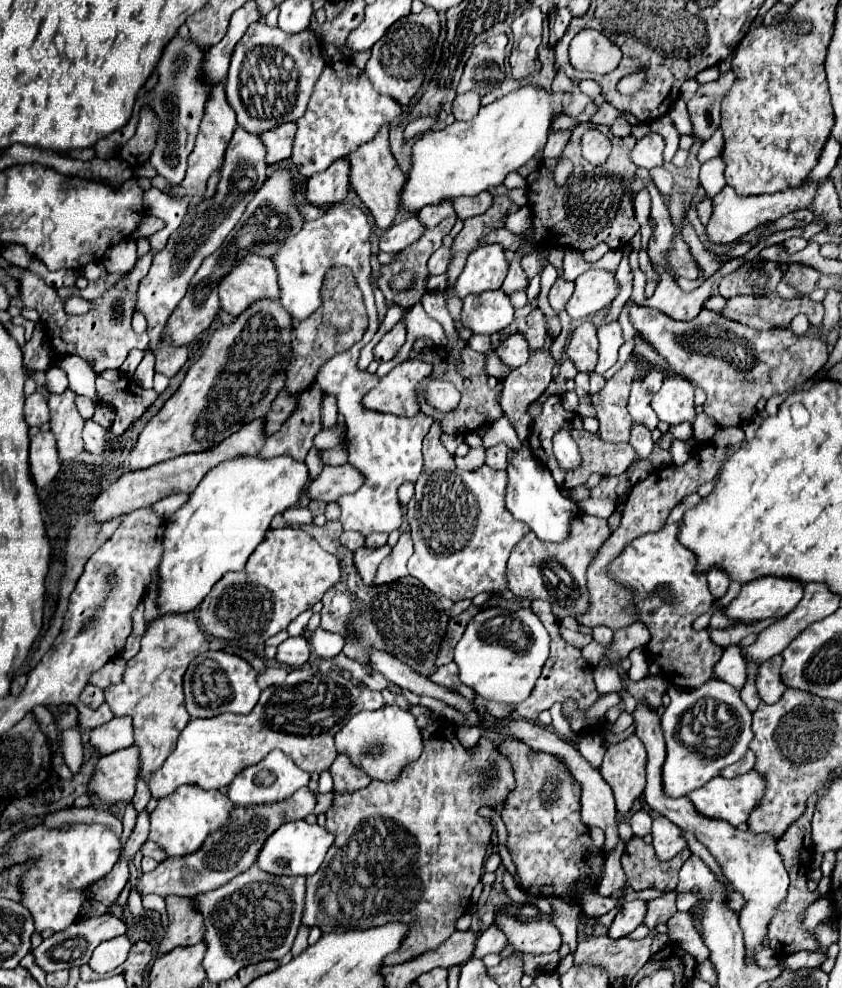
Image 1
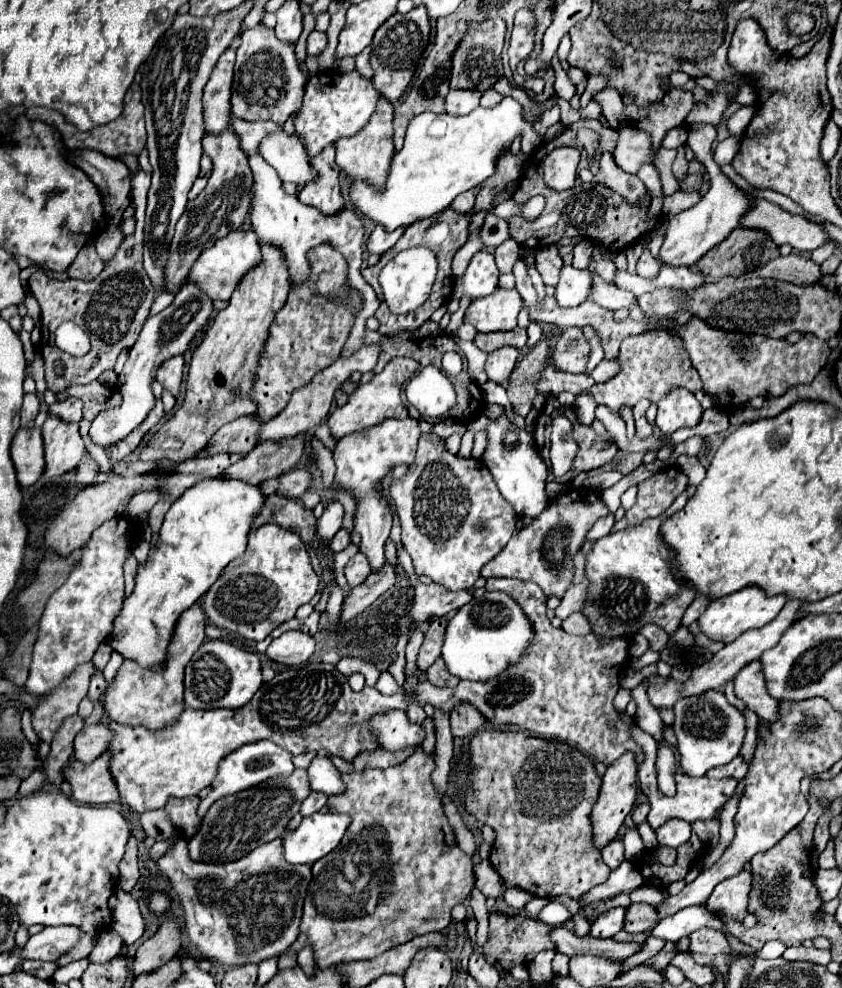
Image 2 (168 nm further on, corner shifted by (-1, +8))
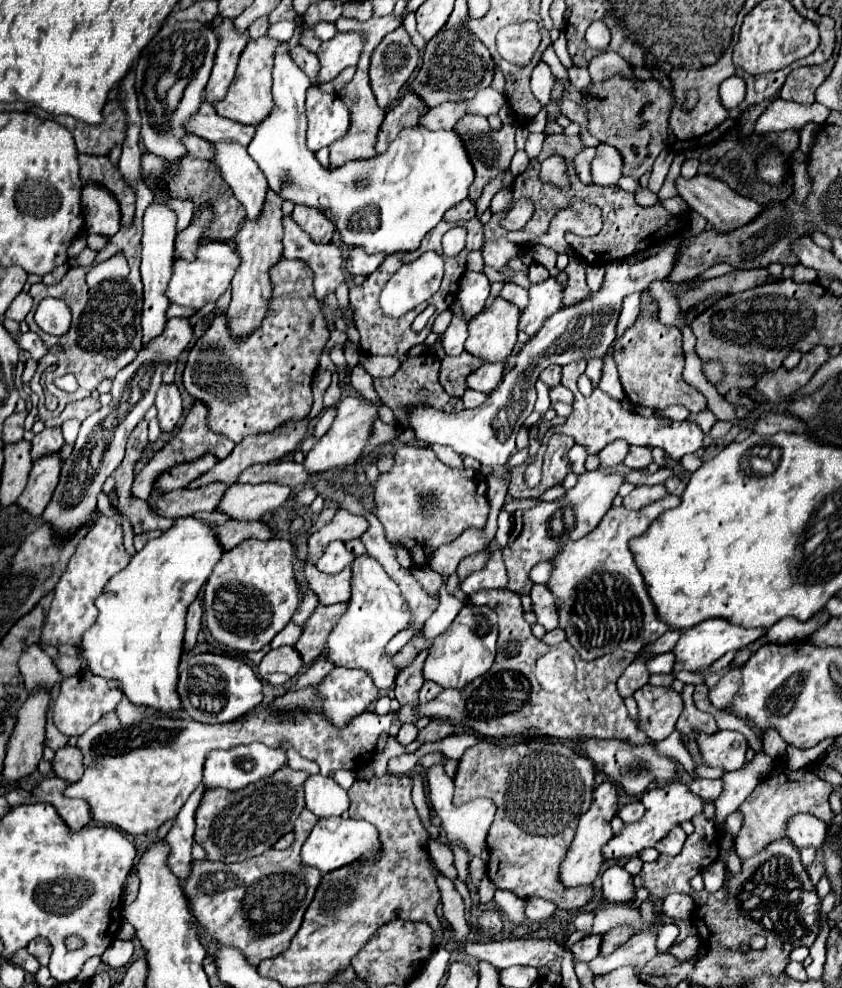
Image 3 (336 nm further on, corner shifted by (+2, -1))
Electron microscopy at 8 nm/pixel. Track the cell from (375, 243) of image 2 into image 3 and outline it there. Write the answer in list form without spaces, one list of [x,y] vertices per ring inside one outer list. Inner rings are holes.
[[[351,248],[347,252],[347,260],[345,260],[345,270],[353,276],[369,276],[371,272],[375,272],[379,268],[379,264],[383,262],[383,254],[365,254],[361,248]]]

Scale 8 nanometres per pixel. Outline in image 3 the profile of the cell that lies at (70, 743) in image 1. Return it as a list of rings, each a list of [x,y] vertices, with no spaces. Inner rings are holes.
[[[39,644],[29,646],[19,660],[19,670],[25,678],[25,686],[31,692],[31,688],[35,684],[47,684],[47,686],[55,686],[61,680],[59,670],[55,668],[55,664],[51,662],[51,658],[39,648]]]

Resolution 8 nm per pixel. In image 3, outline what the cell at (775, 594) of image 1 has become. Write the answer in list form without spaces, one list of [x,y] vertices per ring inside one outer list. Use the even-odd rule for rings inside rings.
[[[721,618],[715,620],[705,620],[685,632],[681,632],[681,638],[677,640],[673,654],[675,654],[675,666],[673,672],[699,672],[703,668],[709,668],[715,660],[719,660],[723,654],[727,654],[729,650],[739,650],[745,648],[747,644],[751,644],[753,640],[757,640],[759,636],[763,636],[765,630],[761,628],[741,628],[741,626],[733,626]],[[751,640],[751,642],[749,642]]]

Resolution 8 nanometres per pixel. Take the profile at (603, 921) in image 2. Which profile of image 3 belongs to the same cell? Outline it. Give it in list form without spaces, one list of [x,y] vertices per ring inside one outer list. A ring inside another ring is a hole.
[[[587,936],[571,946],[575,962],[591,962],[595,956],[599,956],[599,944],[601,936]]]

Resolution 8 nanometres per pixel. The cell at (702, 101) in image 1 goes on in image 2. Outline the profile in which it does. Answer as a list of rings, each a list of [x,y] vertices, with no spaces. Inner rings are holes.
[[[670,89],[660,103],[654,103],[646,109],[638,109],[626,95],[624,95],[624,101],[628,105],[626,113],[630,115],[632,123],[636,123],[636,127],[652,135],[654,149],[660,149],[660,141],[668,129],[684,123],[684,119],[688,117],[688,111],[692,111],[696,103],[692,97],[692,91],[682,91],[682,89]]]

